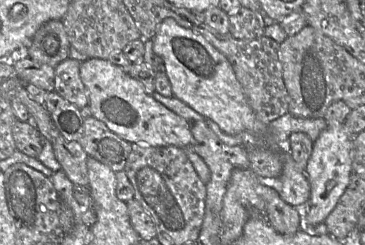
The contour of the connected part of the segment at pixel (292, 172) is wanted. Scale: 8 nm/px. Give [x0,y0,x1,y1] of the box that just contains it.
[260,153,310,206]

